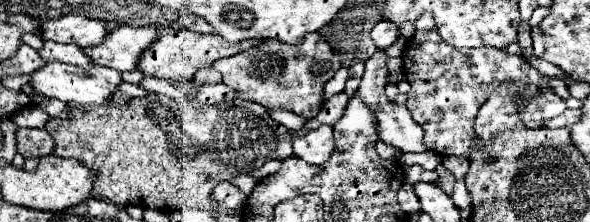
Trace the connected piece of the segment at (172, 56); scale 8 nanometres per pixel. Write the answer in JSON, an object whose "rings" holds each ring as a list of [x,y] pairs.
{"rings":[[[156,26],[156,28],[158,28],[158,40],[154,40],[154,44],[150,44],[146,52],[142,52],[142,60],[138,60],[138,70],[144,72],[144,76],[166,78],[174,82],[190,82],[200,68],[208,68],[220,58],[234,56],[242,50],[248,50],[250,46],[260,44],[260,40],[244,40],[238,44],[230,44],[218,34],[198,34],[172,26]]]}

